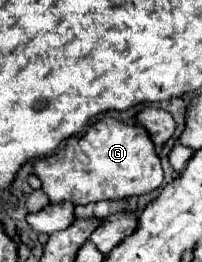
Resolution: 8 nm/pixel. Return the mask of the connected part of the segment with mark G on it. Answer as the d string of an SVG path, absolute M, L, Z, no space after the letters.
M103 117L91 127L87 127L85 135L69 141L55 155L43 157L33 163L33 173L41 181L41 191L49 197L49 203L39 213L29 213L27 223L37 233L55 233L67 229L73 221L73 205L87 205L107 199L125 199L131 195L145 195L155 191L163 183L161 161L155 153L153 141L147 131L139 125L125 125L119 119Z

